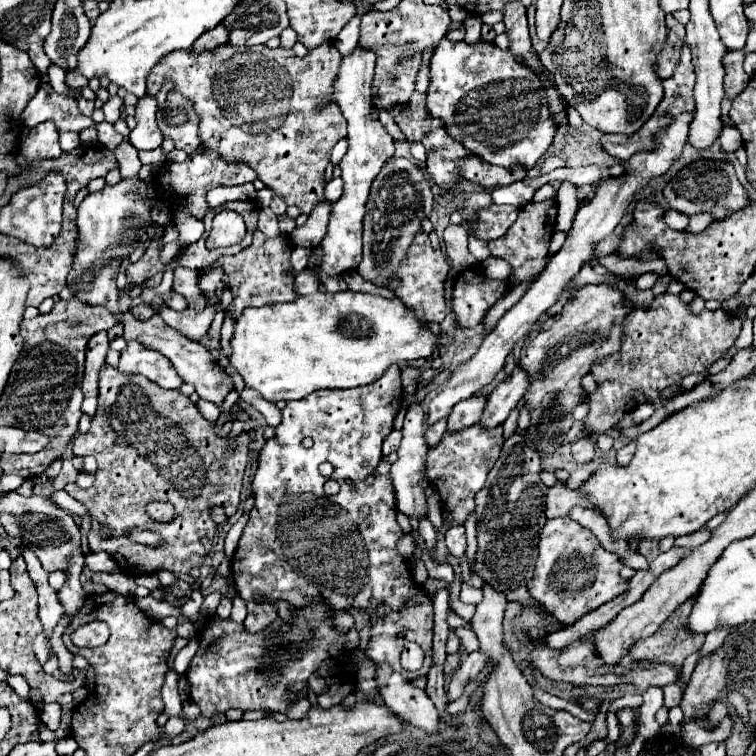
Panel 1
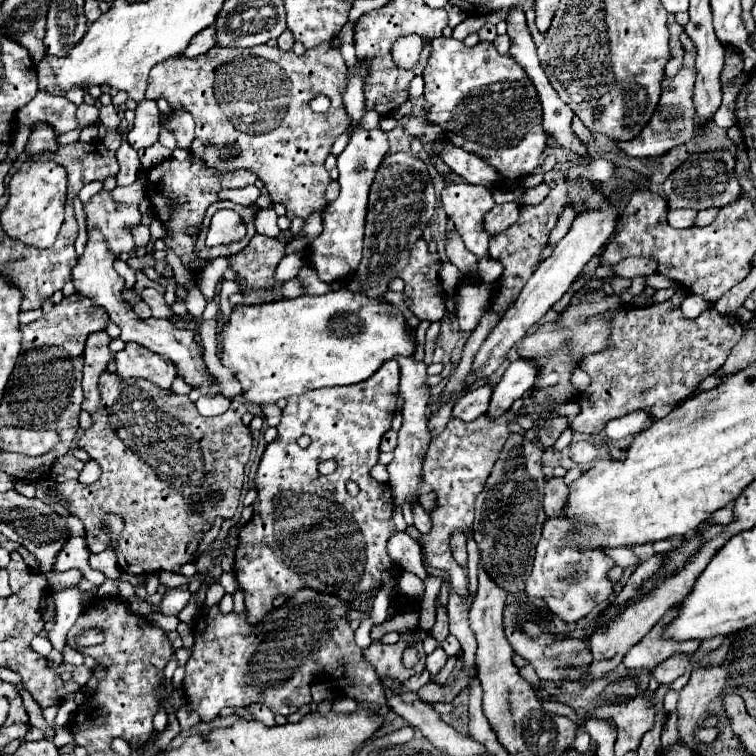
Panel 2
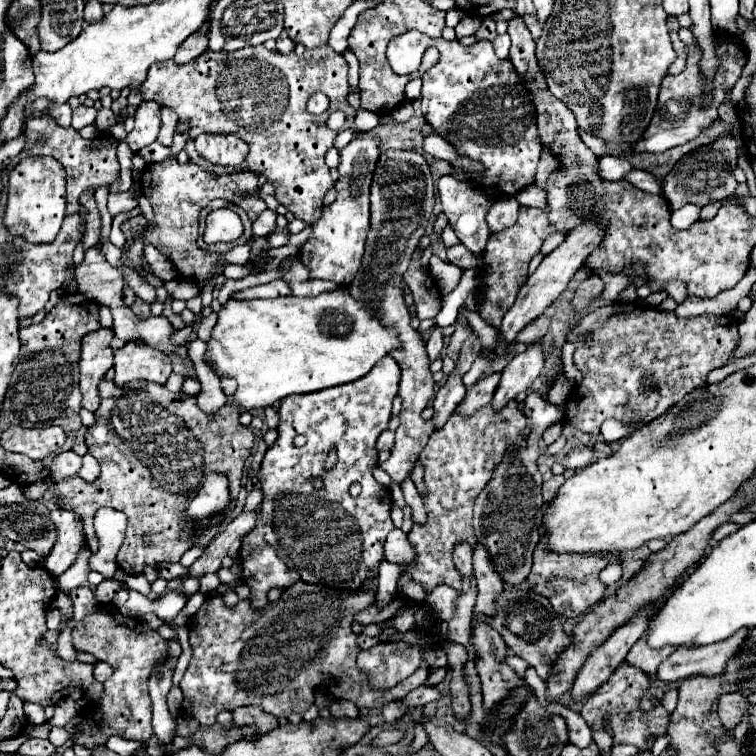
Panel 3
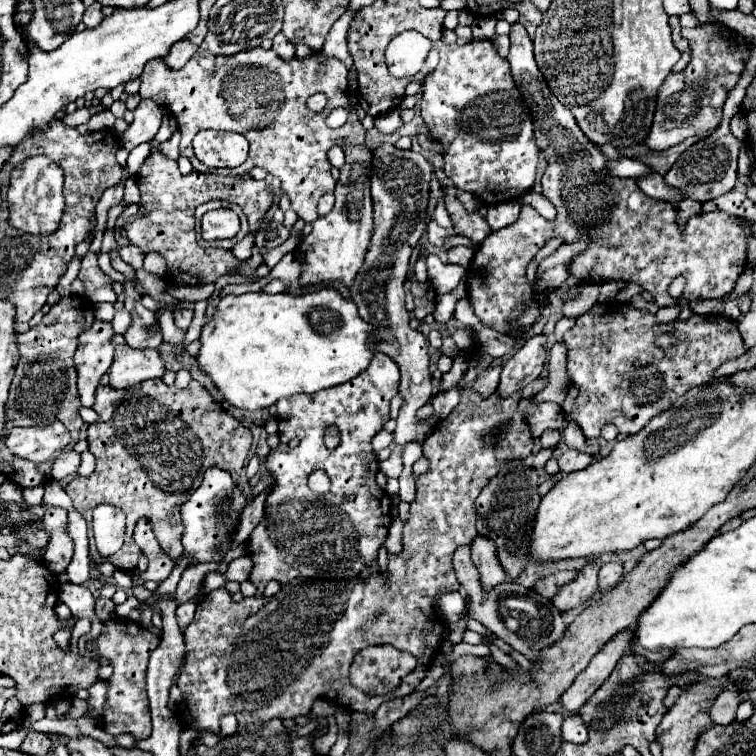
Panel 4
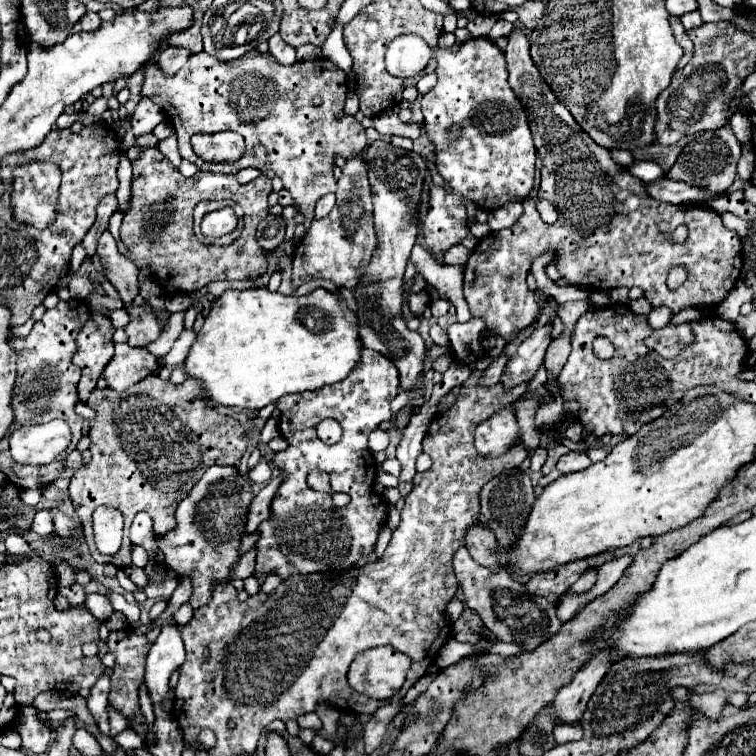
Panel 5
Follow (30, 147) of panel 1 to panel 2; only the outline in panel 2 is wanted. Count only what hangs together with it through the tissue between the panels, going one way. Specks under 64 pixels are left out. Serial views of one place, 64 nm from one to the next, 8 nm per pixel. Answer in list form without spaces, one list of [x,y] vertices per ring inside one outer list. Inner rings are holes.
[[[50,124],[34,126],[26,144],[26,154],[40,154],[40,152],[54,152],[54,150],[56,150],[54,128]]]

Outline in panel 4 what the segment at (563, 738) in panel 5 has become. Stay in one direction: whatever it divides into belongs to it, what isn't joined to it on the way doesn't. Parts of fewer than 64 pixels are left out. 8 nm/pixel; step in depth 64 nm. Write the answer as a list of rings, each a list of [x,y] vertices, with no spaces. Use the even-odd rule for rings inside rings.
[[[566,716],[564,726],[562,726],[562,736],[566,742],[574,742],[574,744],[582,744],[588,740],[588,730],[582,722],[580,716]]]

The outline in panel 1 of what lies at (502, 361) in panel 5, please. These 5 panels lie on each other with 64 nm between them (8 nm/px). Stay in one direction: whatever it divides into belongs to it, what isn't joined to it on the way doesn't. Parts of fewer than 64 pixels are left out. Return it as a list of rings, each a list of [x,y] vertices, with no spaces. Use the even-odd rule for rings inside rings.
[[[476,396],[476,398],[468,398],[468,402],[460,402],[460,406],[456,406],[452,410],[452,414],[448,416],[448,432],[460,432],[468,426],[474,426],[480,420],[480,414],[484,410],[486,398],[484,396]]]

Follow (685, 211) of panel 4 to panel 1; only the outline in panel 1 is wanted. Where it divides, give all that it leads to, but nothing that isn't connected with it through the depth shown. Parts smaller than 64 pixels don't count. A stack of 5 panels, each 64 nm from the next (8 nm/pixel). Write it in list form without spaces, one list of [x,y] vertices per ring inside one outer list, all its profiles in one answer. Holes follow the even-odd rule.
[[[670,209],[666,212],[667,223],[672,230],[684,230],[688,224],[688,218],[684,214],[678,214],[678,211]]]

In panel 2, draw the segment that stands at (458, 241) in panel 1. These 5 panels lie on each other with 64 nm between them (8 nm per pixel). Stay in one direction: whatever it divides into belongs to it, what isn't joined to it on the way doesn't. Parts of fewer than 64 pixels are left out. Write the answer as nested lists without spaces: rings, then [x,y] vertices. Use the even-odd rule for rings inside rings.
[[[452,230],[446,238],[446,256],[448,260],[462,272],[462,274],[472,274],[476,272],[476,266],[478,266],[478,258],[466,250],[464,246],[464,240],[462,236]]]

